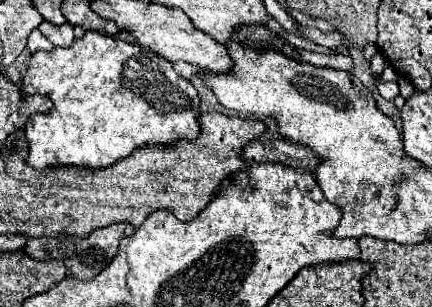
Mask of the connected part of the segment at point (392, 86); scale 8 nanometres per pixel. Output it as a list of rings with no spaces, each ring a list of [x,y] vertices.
[[[378,81],[376,83],[378,85],[378,91],[380,91],[380,95],[384,97],[384,99],[394,99],[394,97],[398,97],[398,83],[396,81]]]

